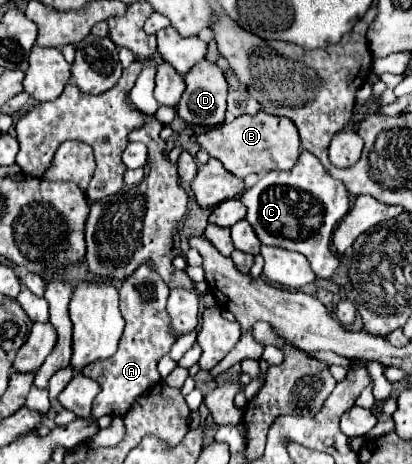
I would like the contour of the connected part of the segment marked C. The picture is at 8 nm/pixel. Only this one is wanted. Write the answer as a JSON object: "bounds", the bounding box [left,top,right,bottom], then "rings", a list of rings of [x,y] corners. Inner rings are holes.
{"bounds":[240,152,348,278],"rings":[[[302,152],[292,170],[268,172],[240,194],[240,202],[248,208],[246,220],[262,244],[304,254],[316,278],[330,278],[334,274],[340,260],[332,252],[330,242],[336,224],[348,212],[348,192],[340,180],[324,172],[318,158]]]}

